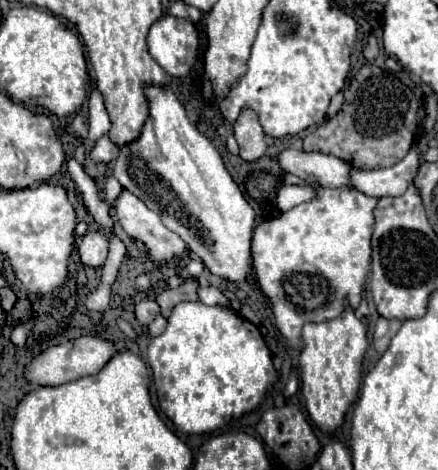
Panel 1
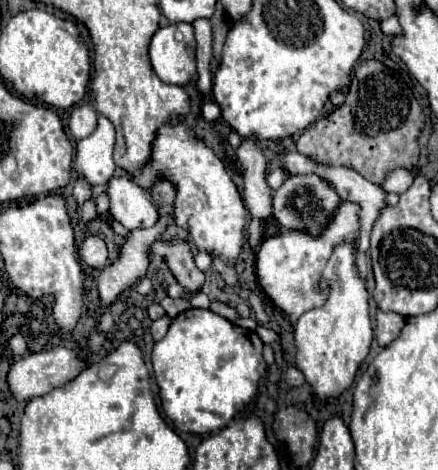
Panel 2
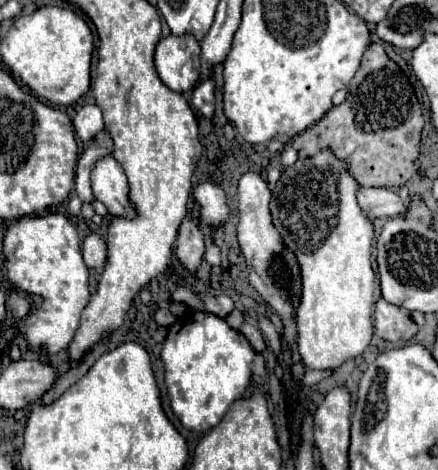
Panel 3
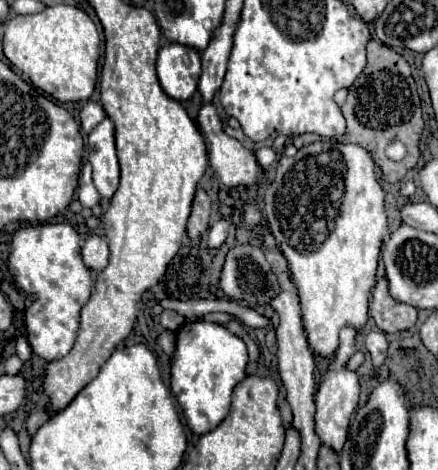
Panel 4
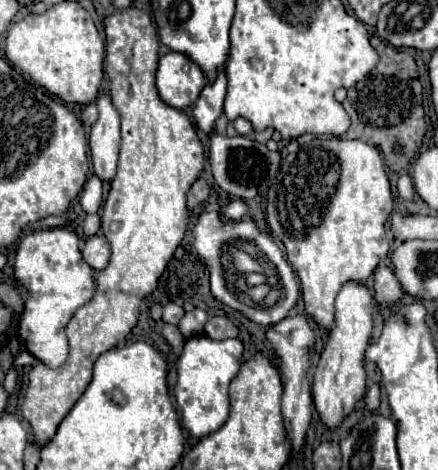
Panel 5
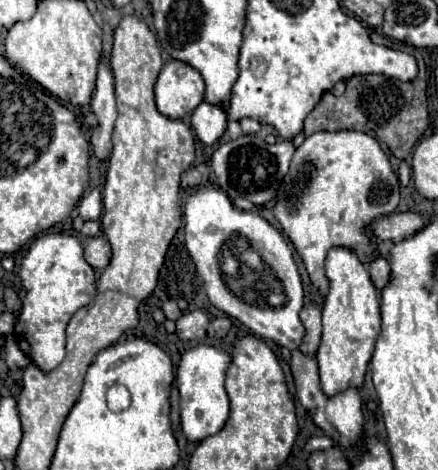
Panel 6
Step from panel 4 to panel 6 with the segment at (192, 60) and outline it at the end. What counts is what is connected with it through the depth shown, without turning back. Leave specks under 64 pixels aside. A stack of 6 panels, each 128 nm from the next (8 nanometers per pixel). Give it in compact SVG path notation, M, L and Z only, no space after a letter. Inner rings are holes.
M170 60L156 80L154 94L160 114L172 120L184 120L204 100L204 80L190 64Z

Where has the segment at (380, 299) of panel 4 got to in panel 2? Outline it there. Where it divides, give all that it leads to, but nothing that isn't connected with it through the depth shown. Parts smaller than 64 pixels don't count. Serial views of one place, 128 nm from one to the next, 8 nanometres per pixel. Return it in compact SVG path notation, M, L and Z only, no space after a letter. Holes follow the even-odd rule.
M378 310L376 316L376 328L374 328L374 336L378 340L380 346L388 346L394 338L398 338L398 334L402 332L406 324L406 318L396 314L396 312L384 312Z

